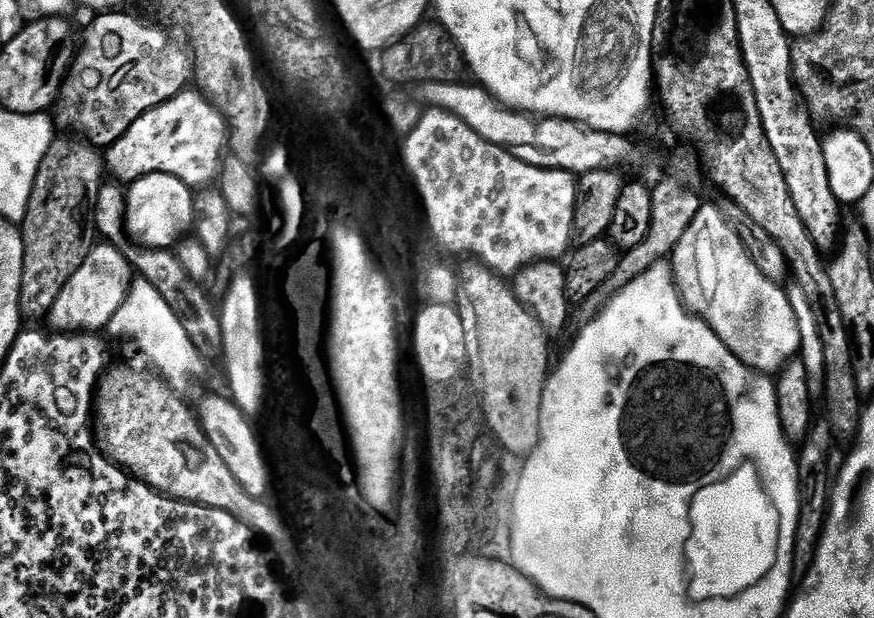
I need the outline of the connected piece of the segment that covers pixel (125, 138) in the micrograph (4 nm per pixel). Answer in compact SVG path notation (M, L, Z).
M185 90L142 114L138 122L103 153L102 164L107 175L109 172L113 181L124 186L155 172L170 174L189 186L204 186L219 177L225 155L226 121L219 108L199 91Z

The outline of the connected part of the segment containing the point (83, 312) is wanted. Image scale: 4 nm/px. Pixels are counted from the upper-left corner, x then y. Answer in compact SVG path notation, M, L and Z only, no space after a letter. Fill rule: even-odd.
M107 242L97 243L86 262L78 266L74 278L62 286L62 294L58 294L58 302L54 302L50 313L50 321L56 327L53 329L60 334L96 334L107 329L128 293L128 272L130 274L130 266L120 249Z

